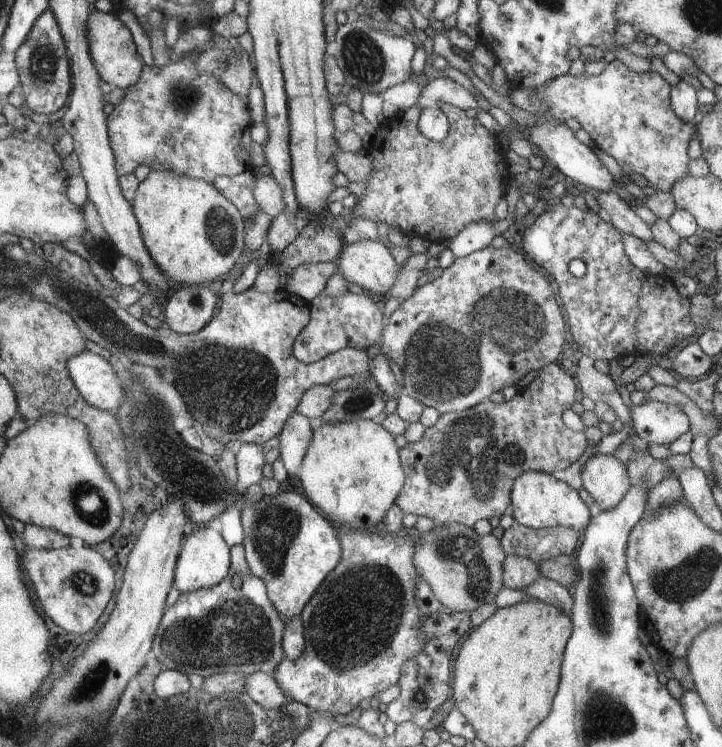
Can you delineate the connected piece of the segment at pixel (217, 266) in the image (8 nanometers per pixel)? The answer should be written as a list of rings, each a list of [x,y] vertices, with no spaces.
[[[153,170],[146,180],[139,182],[132,205],[140,222],[145,245],[157,261],[158,268],[174,283],[202,285],[202,282],[212,282],[224,276],[242,254],[244,222],[240,211],[209,181],[182,176],[168,170]]]

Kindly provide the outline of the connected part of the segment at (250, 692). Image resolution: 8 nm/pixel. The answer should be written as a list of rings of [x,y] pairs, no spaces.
[[[252,672],[245,678],[244,688],[246,688],[247,696],[262,708],[276,710],[276,708],[282,708],[282,704],[286,704],[289,700],[285,690],[281,688],[273,675]]]

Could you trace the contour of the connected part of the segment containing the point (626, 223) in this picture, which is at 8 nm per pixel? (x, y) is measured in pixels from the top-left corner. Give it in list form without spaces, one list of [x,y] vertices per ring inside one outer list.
[[[614,191],[601,192],[599,205],[610,215],[610,223],[621,233],[632,234],[644,242],[653,240],[651,226],[648,226],[630,208],[629,204]]]

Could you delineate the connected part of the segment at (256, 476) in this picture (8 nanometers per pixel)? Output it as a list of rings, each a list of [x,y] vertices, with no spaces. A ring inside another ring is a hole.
[[[244,442],[235,447],[237,466],[237,487],[240,495],[244,495],[248,486],[259,484],[263,478],[265,463],[263,448],[260,444]]]

